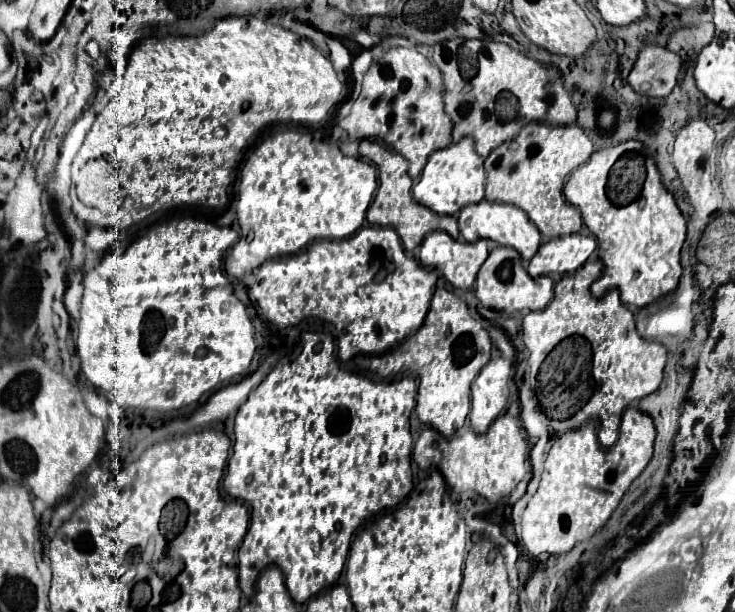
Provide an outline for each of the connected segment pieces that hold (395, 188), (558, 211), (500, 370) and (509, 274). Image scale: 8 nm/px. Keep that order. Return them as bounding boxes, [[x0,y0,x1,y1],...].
[[359,139,459,251],[485,123,595,239],[469,357,511,433],[475,247,553,315]]

